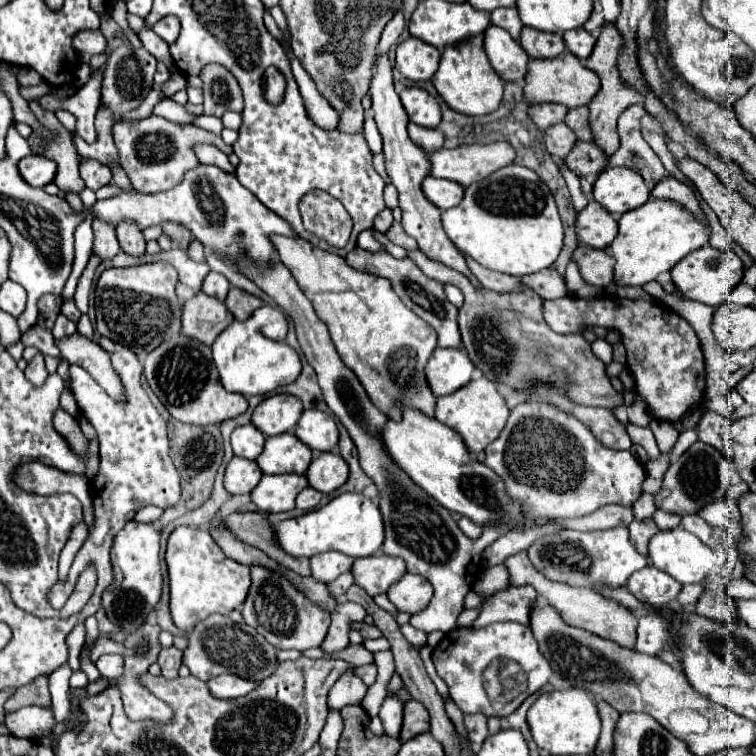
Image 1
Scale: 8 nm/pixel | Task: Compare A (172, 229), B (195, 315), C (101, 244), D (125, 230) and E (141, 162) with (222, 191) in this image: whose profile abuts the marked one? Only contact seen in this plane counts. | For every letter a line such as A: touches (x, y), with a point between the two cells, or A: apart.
A: touches (179, 223)
B: apart
C: touches (104, 220)
D: touches (133, 221)
E: touches (166, 189)

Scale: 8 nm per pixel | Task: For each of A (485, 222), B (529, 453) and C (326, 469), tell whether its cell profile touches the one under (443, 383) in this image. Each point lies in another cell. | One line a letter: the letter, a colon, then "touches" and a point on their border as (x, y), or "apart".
A: apart
B: apart
C: apart

